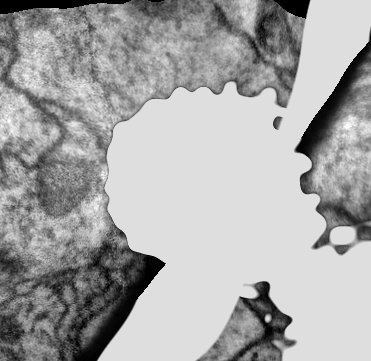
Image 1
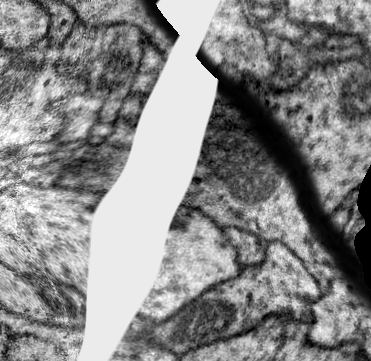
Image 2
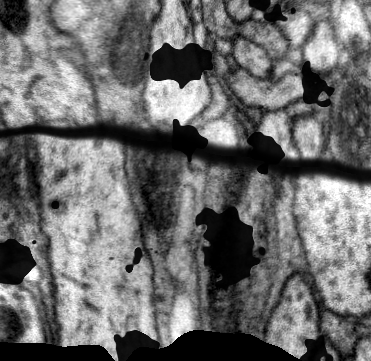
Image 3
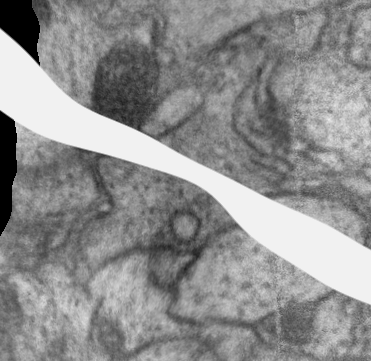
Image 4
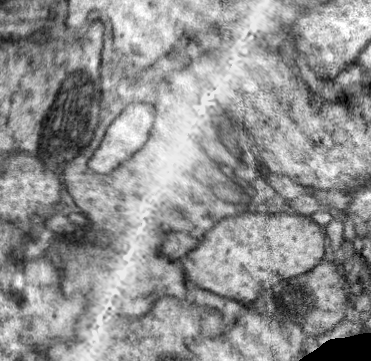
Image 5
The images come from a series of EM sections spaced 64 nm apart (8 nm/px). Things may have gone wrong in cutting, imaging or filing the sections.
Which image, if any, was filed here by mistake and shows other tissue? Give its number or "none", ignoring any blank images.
3

